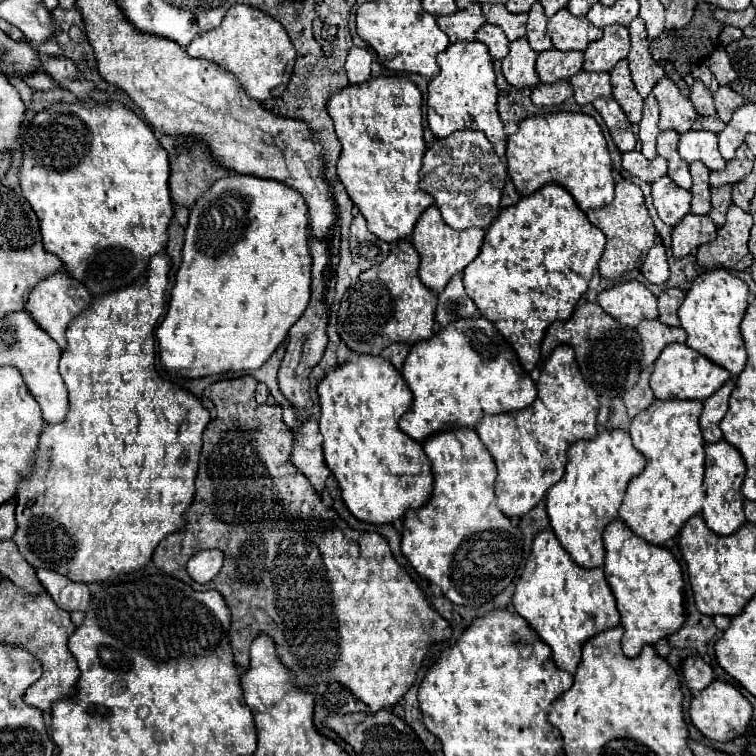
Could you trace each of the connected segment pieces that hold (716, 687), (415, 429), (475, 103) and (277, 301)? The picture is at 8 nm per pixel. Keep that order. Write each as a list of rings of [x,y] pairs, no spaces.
[[[712,680],[704,690],[696,692],[692,702],[690,702],[690,720],[692,724],[710,740],[718,740],[718,742],[726,742],[732,740],[736,736],[740,736],[752,716],[752,706],[750,702],[740,694],[740,690],[728,682],[722,680]]]
[[[484,316],[454,320],[430,340],[412,344],[402,376],[414,400],[400,418],[400,428],[418,442],[448,428],[474,428],[486,414],[520,410],[536,400],[534,380],[524,374],[510,342]]]
[[[478,40],[452,42],[444,52],[438,54],[438,66],[440,74],[428,82],[428,102],[426,102],[428,110],[426,118],[432,134],[436,138],[446,138],[462,128],[480,130],[492,142],[496,154],[504,158],[506,132],[496,110],[498,88],[488,48]]]
[[[234,170],[228,172],[226,178],[216,180],[202,198],[196,200],[196,204],[190,210],[190,220],[186,226],[186,240],[182,248],[182,264],[176,272],[176,282],[172,288],[172,298],[168,304],[168,312],[162,320],[162,324],[156,330],[156,338],[160,344],[160,362],[166,370],[178,372],[184,378],[202,378],[222,372],[238,372],[238,370],[254,370],[260,368],[272,352],[286,340],[288,330],[298,322],[302,312],[306,310],[310,302],[310,284],[312,284],[312,256],[308,250],[308,206],[302,200],[302,196],[276,180],[266,180],[250,174],[238,174]]]

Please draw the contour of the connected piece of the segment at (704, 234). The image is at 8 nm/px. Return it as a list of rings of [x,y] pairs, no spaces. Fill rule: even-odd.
[[[690,212],[686,218],[682,218],[678,226],[674,226],[674,232],[672,232],[674,258],[684,258],[686,254],[694,252],[698,246],[712,242],[716,232],[718,228],[710,220],[710,216],[698,216]]]

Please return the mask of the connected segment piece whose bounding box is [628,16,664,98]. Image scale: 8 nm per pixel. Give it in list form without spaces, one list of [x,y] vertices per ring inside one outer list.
[[[636,16],[630,22],[628,30],[630,30],[630,44],[632,44],[630,54],[628,54],[632,82],[638,90],[638,94],[642,98],[648,98],[654,84],[664,78],[664,70],[654,62],[654,58],[648,50],[648,36],[644,30],[644,20],[640,16]]]

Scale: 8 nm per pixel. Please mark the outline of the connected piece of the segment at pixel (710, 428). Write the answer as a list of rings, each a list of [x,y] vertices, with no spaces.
[[[730,378],[718,392],[714,392],[710,398],[706,398],[702,416],[700,416],[700,430],[704,434],[706,442],[718,442],[722,440],[722,430],[720,430],[720,420],[724,418],[726,410],[728,410],[728,398],[730,392],[734,388],[734,378]]]

